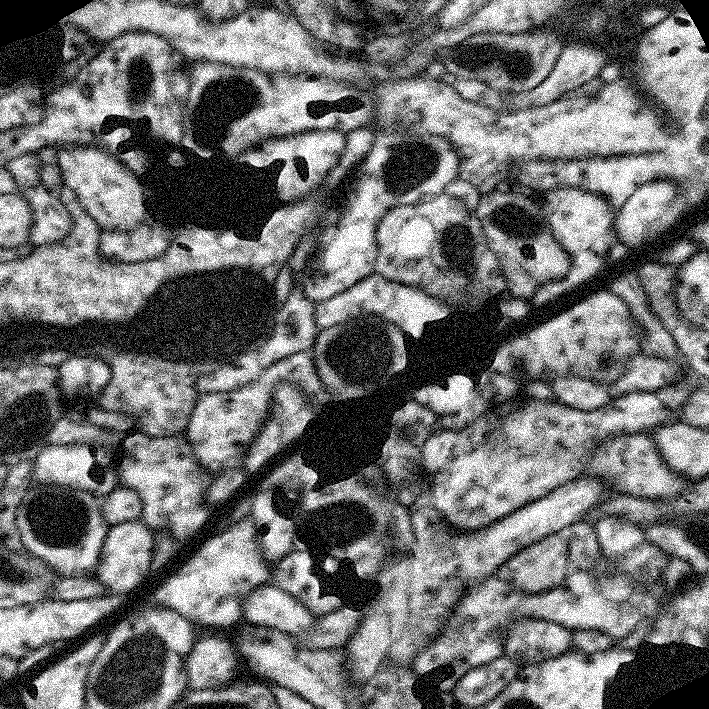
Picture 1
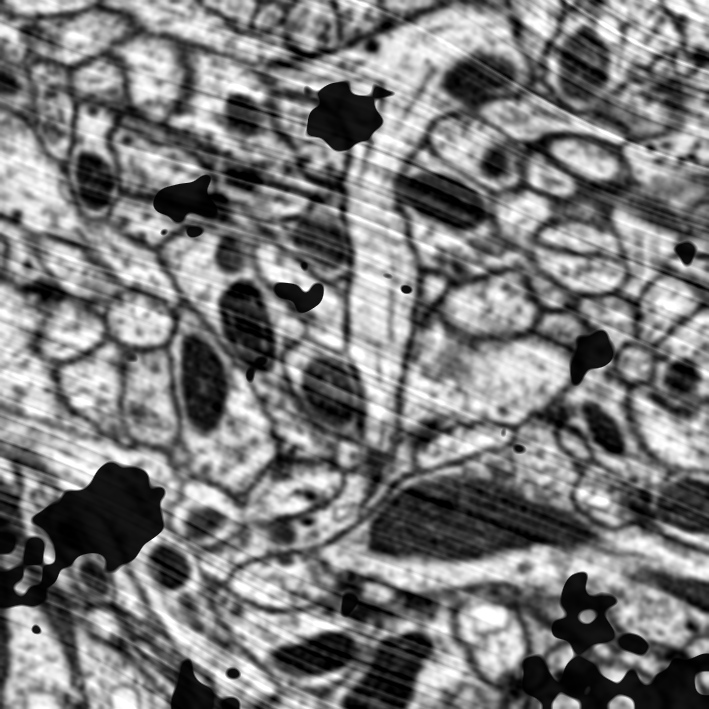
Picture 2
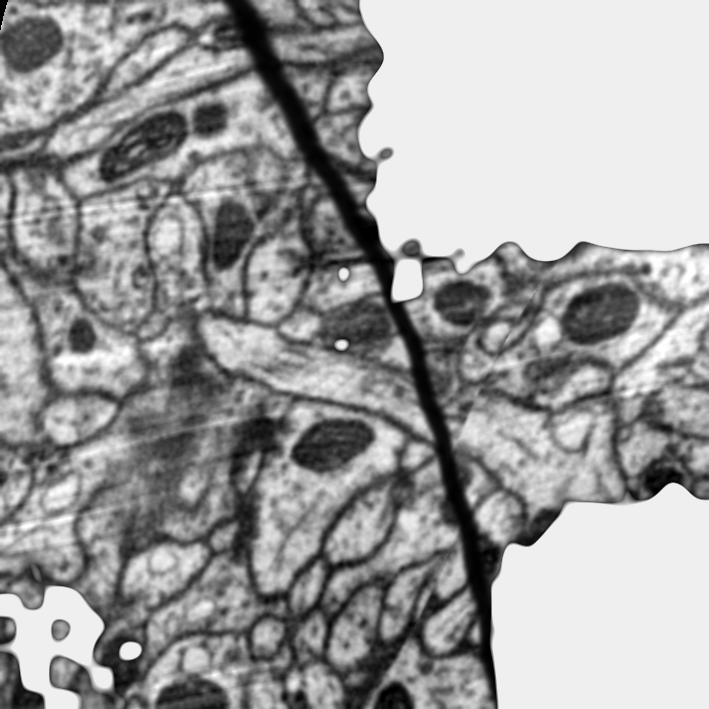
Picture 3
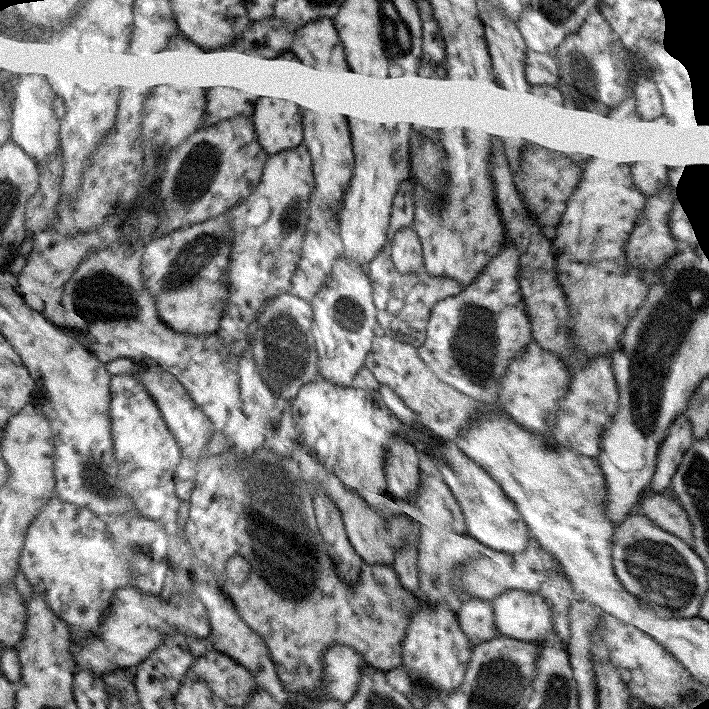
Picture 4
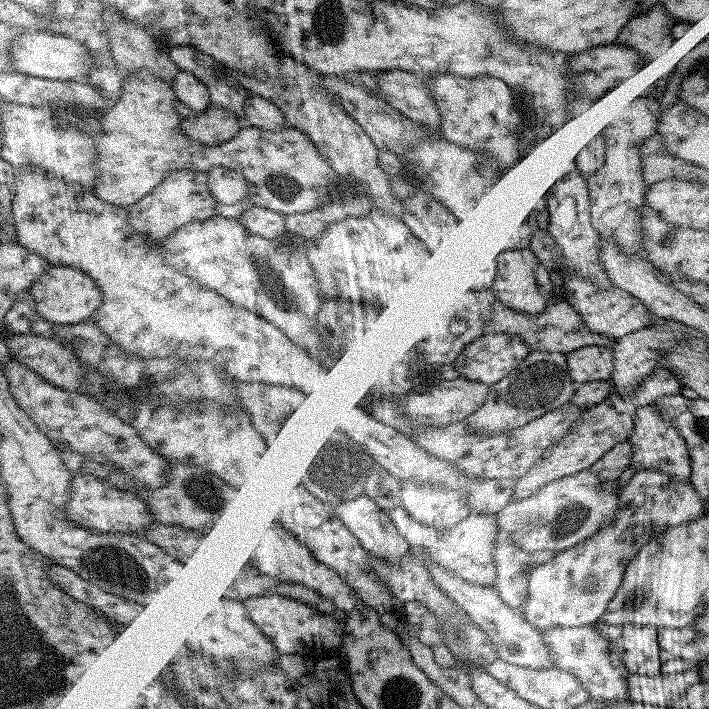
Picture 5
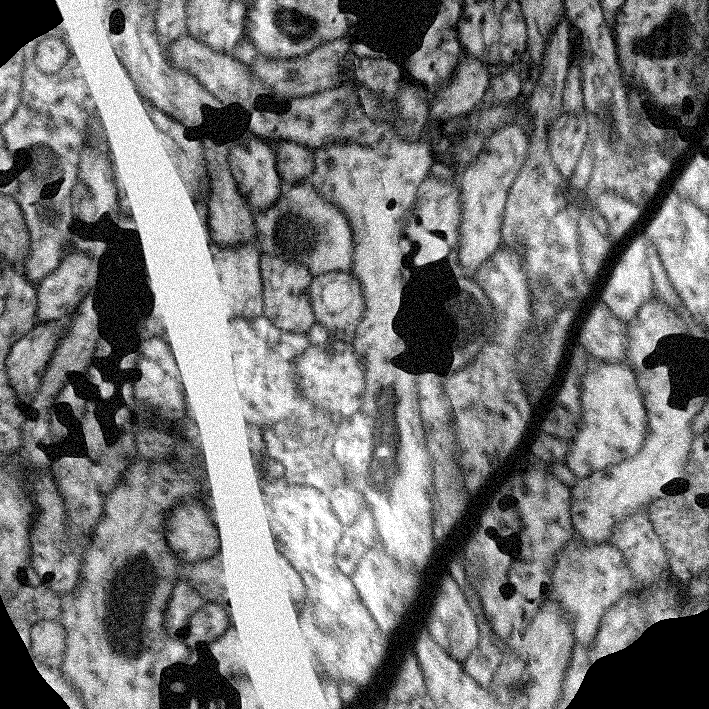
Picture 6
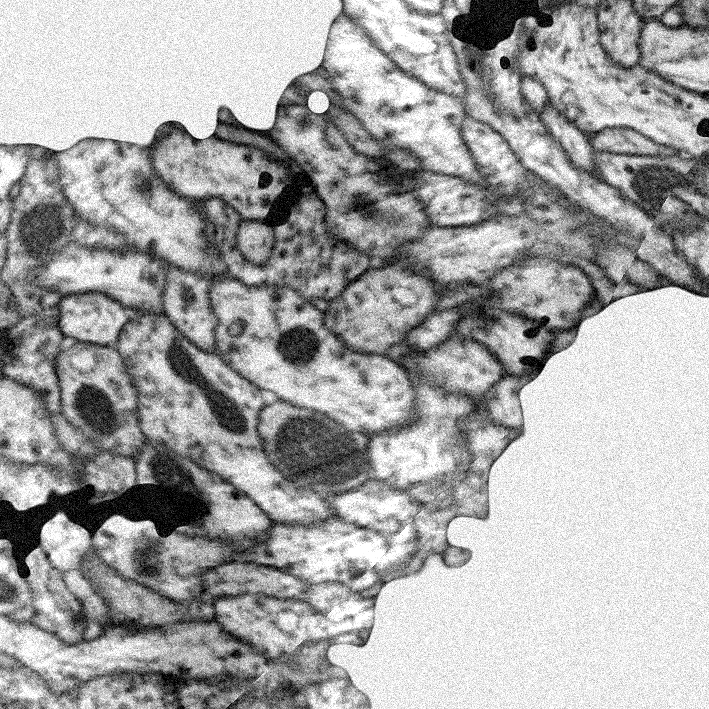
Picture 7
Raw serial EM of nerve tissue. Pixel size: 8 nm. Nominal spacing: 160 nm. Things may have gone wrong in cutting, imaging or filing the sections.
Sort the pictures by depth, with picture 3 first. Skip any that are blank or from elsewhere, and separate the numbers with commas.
3, 2, 1, 4, 7, 6, 5

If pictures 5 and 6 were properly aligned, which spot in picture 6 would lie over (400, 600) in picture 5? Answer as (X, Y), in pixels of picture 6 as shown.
(565, 179)

